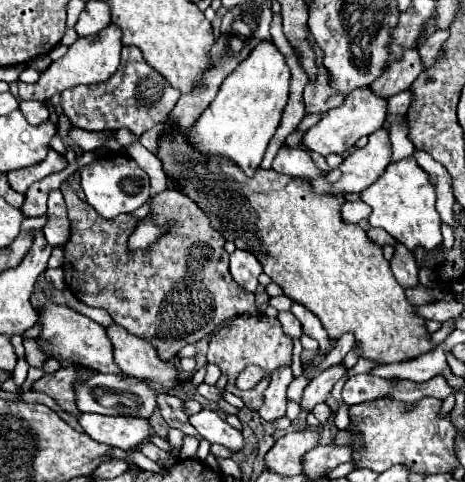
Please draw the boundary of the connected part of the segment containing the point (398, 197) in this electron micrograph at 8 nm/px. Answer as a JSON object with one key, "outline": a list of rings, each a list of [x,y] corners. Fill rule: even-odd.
{"outline":[[[413,156],[391,164],[375,184],[361,192],[361,200],[371,206],[369,224],[373,228],[387,230],[407,250],[415,252],[417,248],[423,248],[429,252],[441,246],[443,238],[441,220],[435,210],[435,188],[429,182],[427,172],[419,168]]]}

